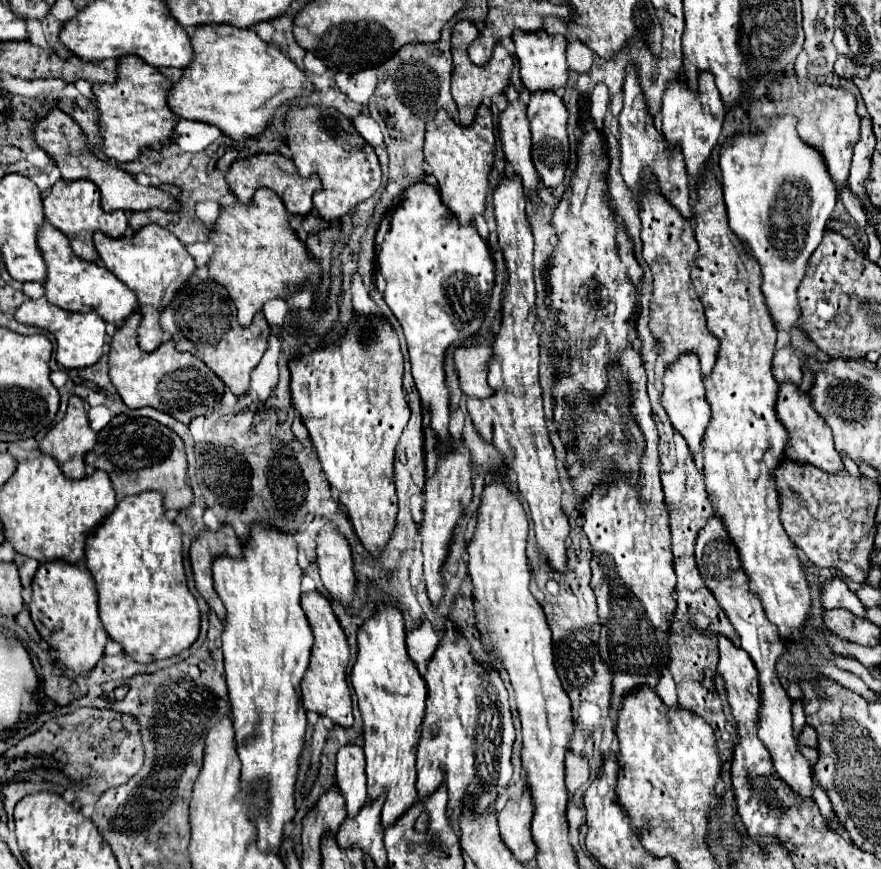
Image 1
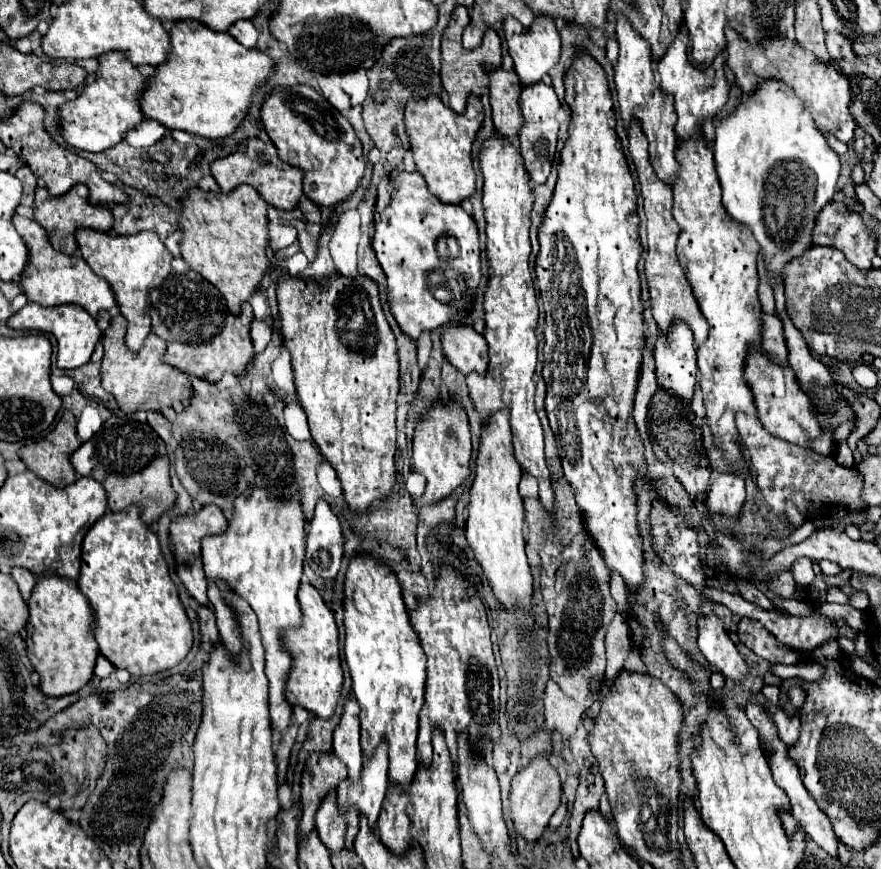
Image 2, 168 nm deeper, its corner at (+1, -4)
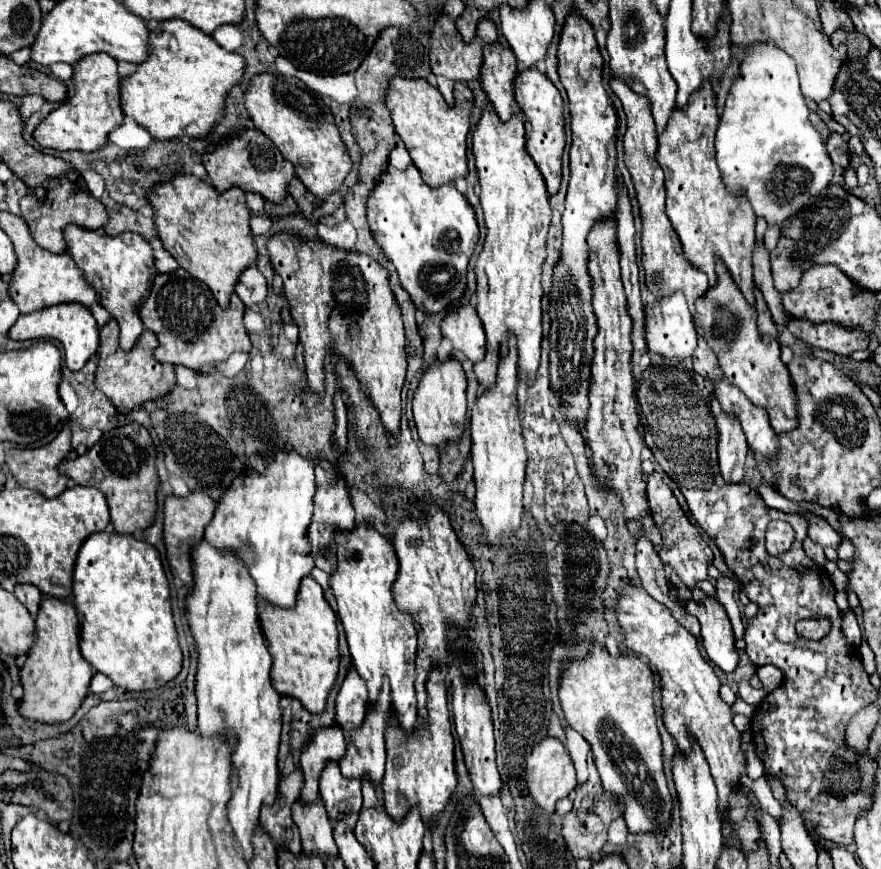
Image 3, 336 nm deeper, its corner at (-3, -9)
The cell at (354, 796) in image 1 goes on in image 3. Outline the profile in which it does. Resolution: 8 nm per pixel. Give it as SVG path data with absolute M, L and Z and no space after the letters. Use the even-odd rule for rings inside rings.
M351 667L341 683L341 689L337 693L337 701L335 701L335 721L345 729L351 731L355 729L363 717L365 717L365 709L367 709L367 683L365 679L361 679L361 675Z

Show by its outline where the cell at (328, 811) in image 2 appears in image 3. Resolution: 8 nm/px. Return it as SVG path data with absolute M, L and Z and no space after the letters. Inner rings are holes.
M327 761L319 777L319 795L325 801L331 823L345 821L349 827L355 827L361 807L361 781L347 779L341 775L335 761Z

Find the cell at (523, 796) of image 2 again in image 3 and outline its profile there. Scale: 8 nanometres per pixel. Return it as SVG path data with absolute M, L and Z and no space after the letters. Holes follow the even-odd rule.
M543 737L531 751L529 761L527 761L527 783L529 783L529 797L537 803L537 807L541 809L541 813L553 813L555 811L555 801L567 797L575 785L577 785L577 777L575 777L575 767L571 757L567 755L563 743L557 737Z

